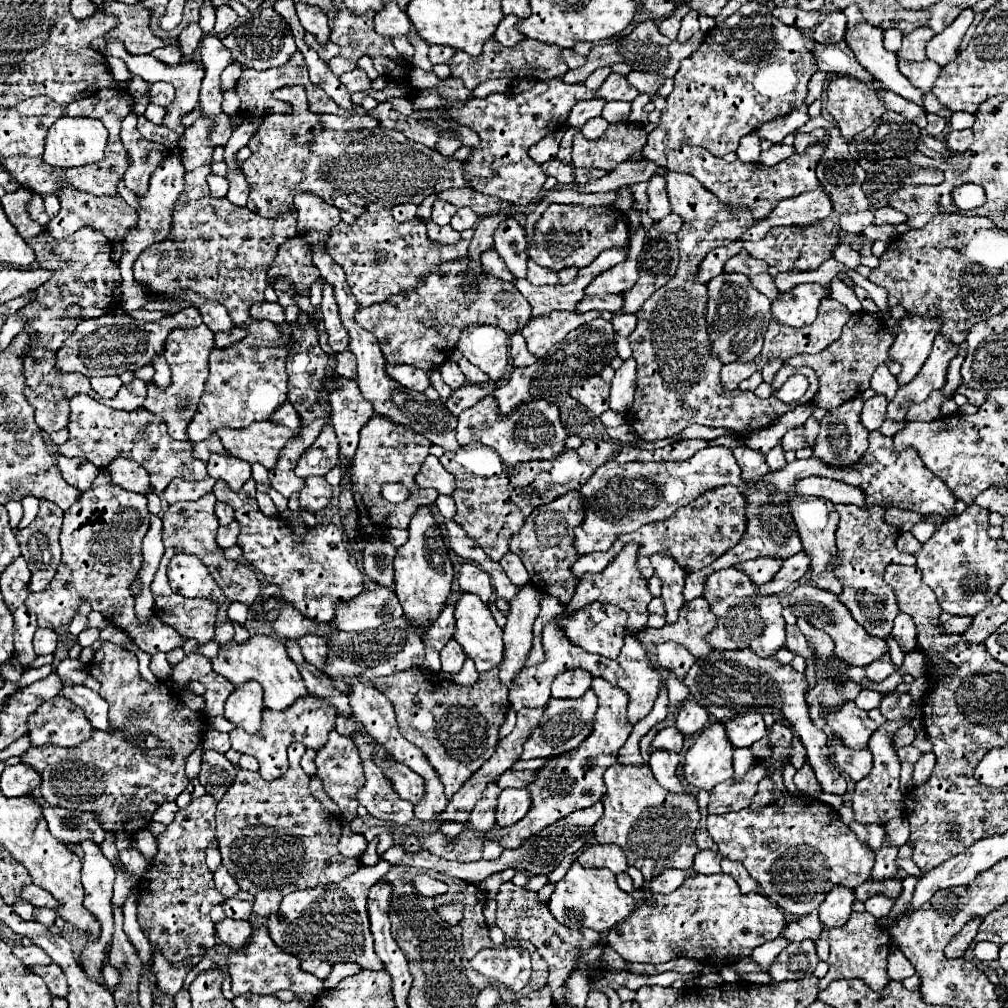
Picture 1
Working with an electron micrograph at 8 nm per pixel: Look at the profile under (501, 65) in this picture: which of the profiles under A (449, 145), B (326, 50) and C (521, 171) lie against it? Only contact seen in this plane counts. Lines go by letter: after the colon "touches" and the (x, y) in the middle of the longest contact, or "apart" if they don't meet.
A: apart
B: apart
C: touches (549, 79)

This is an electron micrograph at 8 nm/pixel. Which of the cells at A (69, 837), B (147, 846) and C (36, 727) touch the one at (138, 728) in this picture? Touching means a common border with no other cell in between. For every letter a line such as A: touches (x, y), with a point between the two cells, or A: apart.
A: touches (89, 813)
B: touches (138, 831)
C: touches (63, 746)

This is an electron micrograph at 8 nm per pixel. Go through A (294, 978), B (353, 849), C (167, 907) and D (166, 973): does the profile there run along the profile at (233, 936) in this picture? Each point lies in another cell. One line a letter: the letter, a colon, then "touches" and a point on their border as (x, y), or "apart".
A: touches (243, 943)
B: apart
C: touches (215, 933)
D: apart

